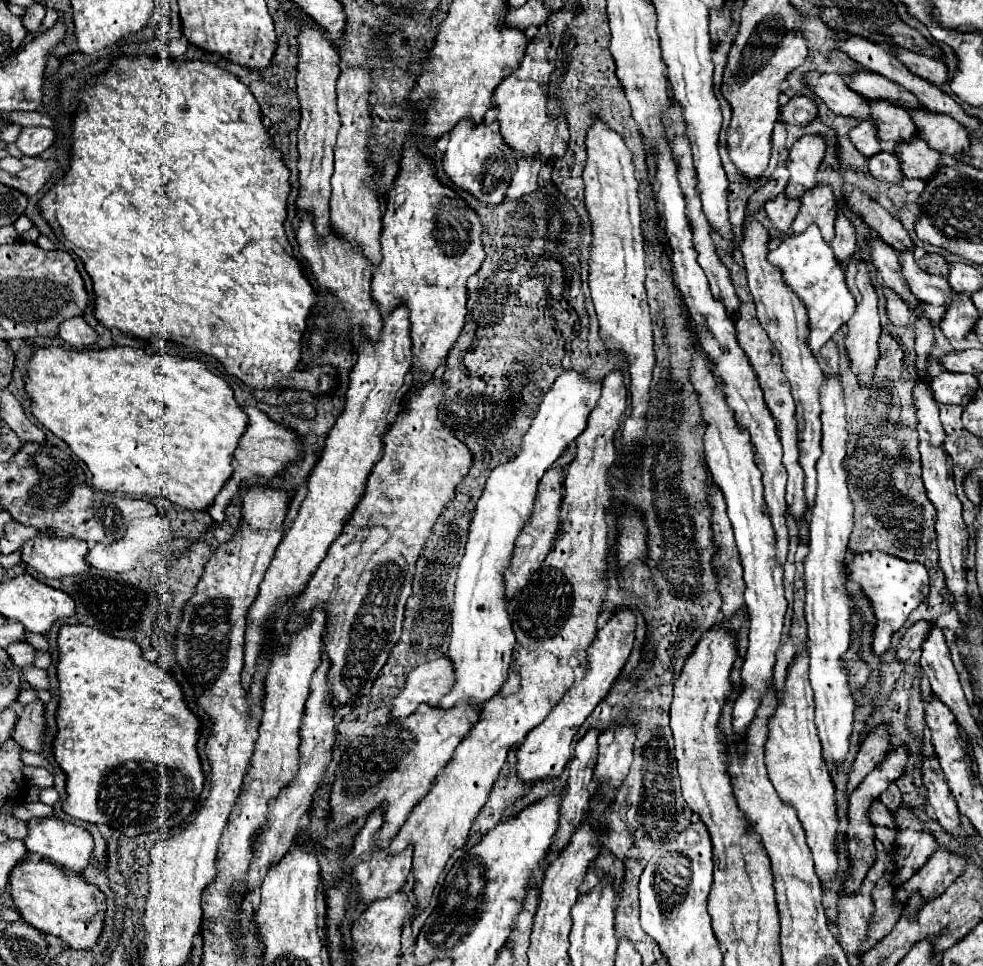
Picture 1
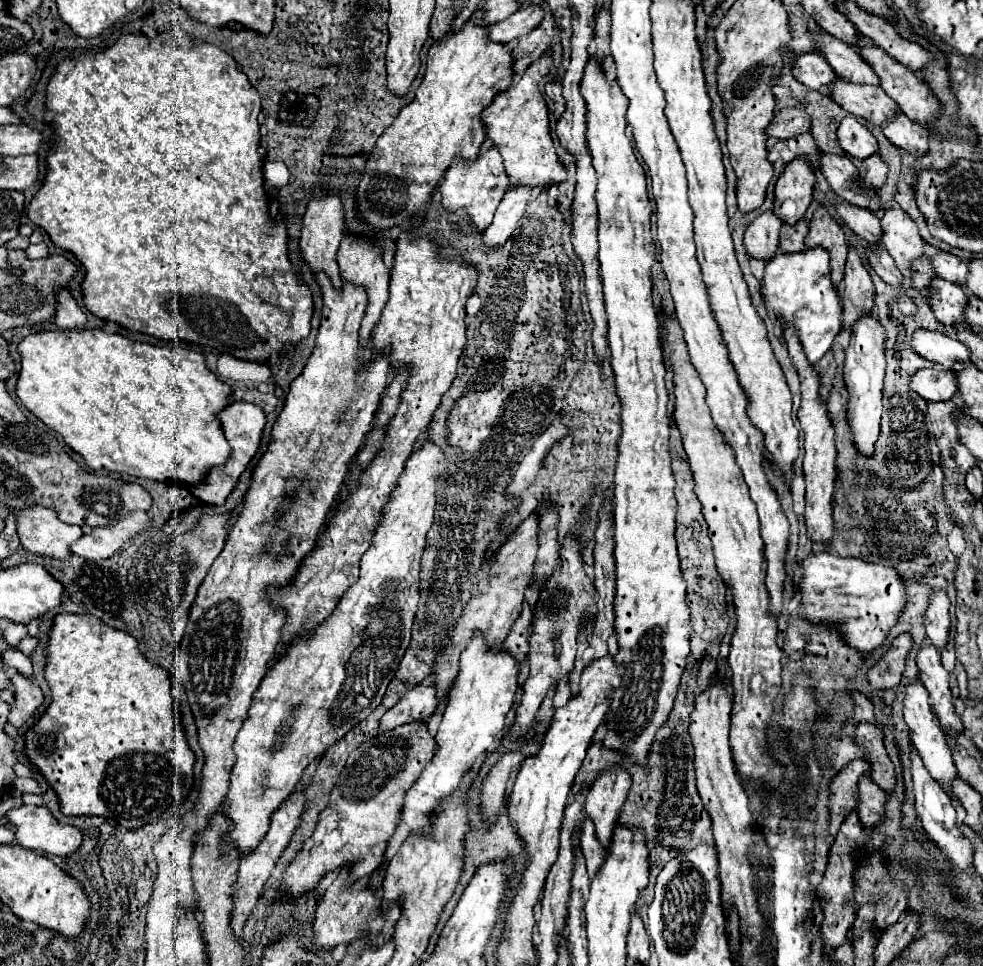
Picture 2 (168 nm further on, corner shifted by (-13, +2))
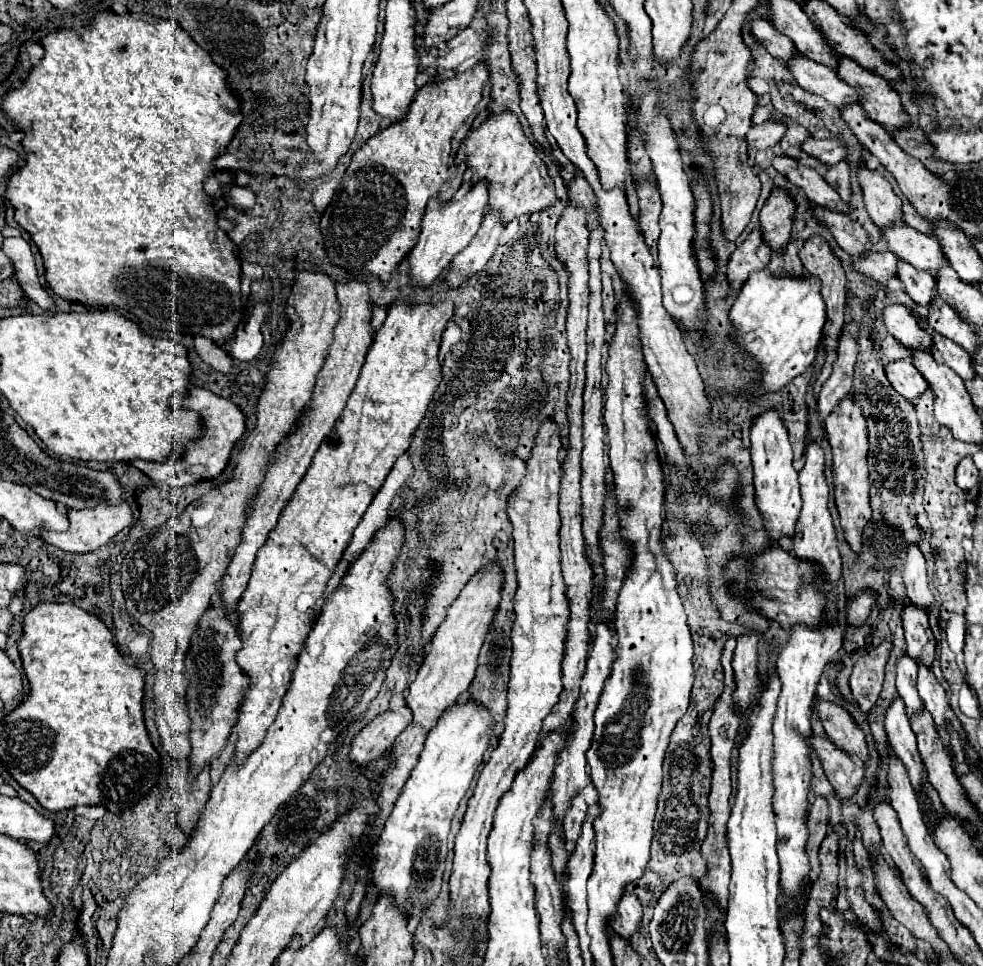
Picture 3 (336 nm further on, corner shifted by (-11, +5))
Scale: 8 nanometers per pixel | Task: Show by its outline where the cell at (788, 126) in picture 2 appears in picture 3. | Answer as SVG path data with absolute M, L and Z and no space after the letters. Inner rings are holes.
M764 122L758 126L752 126L746 134L746 144L750 150L766 150L780 142L782 138L782 126L778 122Z

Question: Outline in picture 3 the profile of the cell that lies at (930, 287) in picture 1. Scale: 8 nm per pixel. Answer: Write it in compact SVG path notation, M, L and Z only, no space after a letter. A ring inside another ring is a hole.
M860 168L858 182L862 188L866 210L876 226L882 228L892 226L894 222L902 222L902 202L880 172Z

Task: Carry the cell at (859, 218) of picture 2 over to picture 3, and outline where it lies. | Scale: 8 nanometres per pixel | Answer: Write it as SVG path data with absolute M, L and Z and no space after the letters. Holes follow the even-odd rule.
M784 154L776 156L772 160L772 166L776 168L776 172L784 174L794 186L802 188L804 194L808 196L810 202L820 204L820 206L830 206L830 210L842 210L842 212L850 212L850 206L838 200L838 194L834 194L834 190L830 190L830 186L826 186L826 180L822 178L822 174L814 168L804 166L802 162L788 158Z

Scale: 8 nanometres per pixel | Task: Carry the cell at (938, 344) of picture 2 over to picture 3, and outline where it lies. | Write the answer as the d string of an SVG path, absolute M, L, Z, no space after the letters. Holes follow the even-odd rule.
M902 304L886 306L882 312L882 322L886 330L904 346L930 350L930 336L918 326L916 318L910 316L908 306L902 306Z

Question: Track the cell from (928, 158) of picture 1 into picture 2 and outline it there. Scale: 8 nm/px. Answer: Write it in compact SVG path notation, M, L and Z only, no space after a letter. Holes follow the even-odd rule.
M900 113L894 121L888 121L888 125L882 125L882 131L898 149L904 149L914 157L924 157L928 153L928 129L910 121L904 113Z

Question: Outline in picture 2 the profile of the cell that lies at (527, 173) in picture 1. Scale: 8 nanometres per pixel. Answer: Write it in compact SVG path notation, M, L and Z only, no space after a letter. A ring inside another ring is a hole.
M512 187L506 191L504 199L500 201L494 221L488 229L484 229L484 243L500 247L506 243L506 239L514 233L518 219L524 215L528 199L532 197L532 187Z

